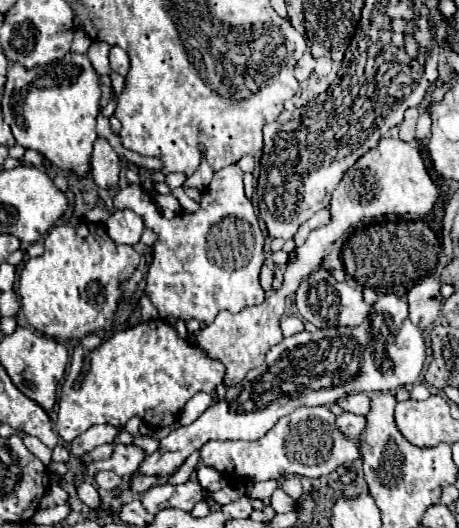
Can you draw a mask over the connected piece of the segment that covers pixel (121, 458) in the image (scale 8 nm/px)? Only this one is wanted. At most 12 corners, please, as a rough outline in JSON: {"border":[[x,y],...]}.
{"border":[[134,444],[114,446],[112,458],[86,464],[94,476],[112,470],[128,478],[138,470],[144,452]]}

